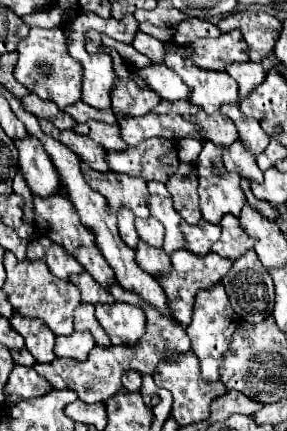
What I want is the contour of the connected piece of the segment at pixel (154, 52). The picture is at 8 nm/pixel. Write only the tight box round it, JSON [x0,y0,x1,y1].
[132,31,164,63]

